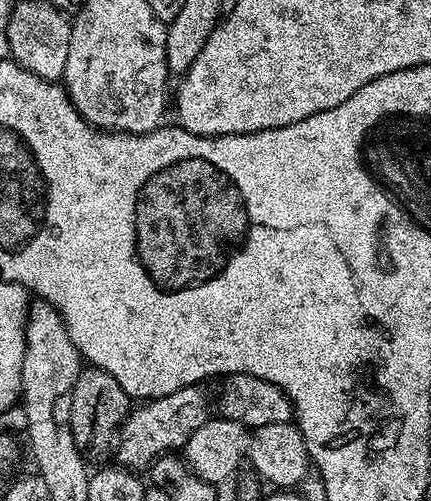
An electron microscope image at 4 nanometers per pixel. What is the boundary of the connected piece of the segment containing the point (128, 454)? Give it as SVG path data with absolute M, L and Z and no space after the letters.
M193 384L184 390L176 390L176 394L139 403L127 416L118 433L117 463L131 470L149 470L159 456L185 449L188 438L192 438L192 434L196 434L196 430L200 430L200 426L204 426L204 422L212 416L212 396L204 389Z

